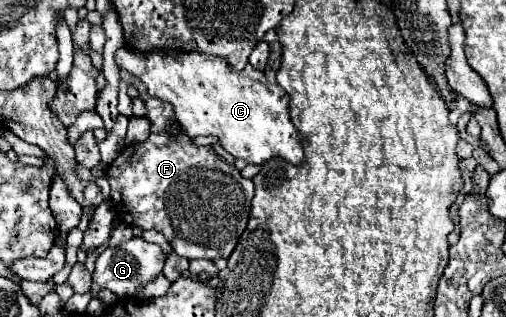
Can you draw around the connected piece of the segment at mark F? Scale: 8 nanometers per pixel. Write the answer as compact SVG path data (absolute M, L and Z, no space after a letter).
M138 77L132 79L132 85L140 91L142 101L146 103L148 119L152 121L152 133L144 143L124 147L106 171L106 177L112 187L112 207L116 209L116 215L126 225L136 225L140 229L154 229L162 233L168 241L172 237L170 245L180 257L186 259L228 257L234 251L240 235L244 233L250 217L250 201L254 197L252 181L244 179L234 165L218 157L212 147L196 147L182 129L170 135L166 129L172 129L178 123L172 105L156 97L150 97L144 83Z

